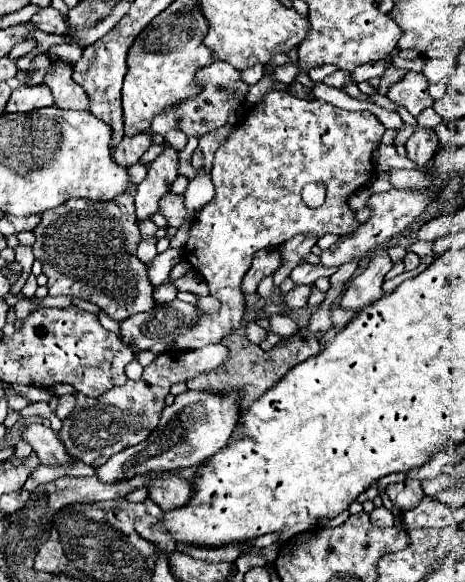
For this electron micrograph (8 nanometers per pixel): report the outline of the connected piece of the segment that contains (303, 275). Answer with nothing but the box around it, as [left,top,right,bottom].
[290,263,336,285]

